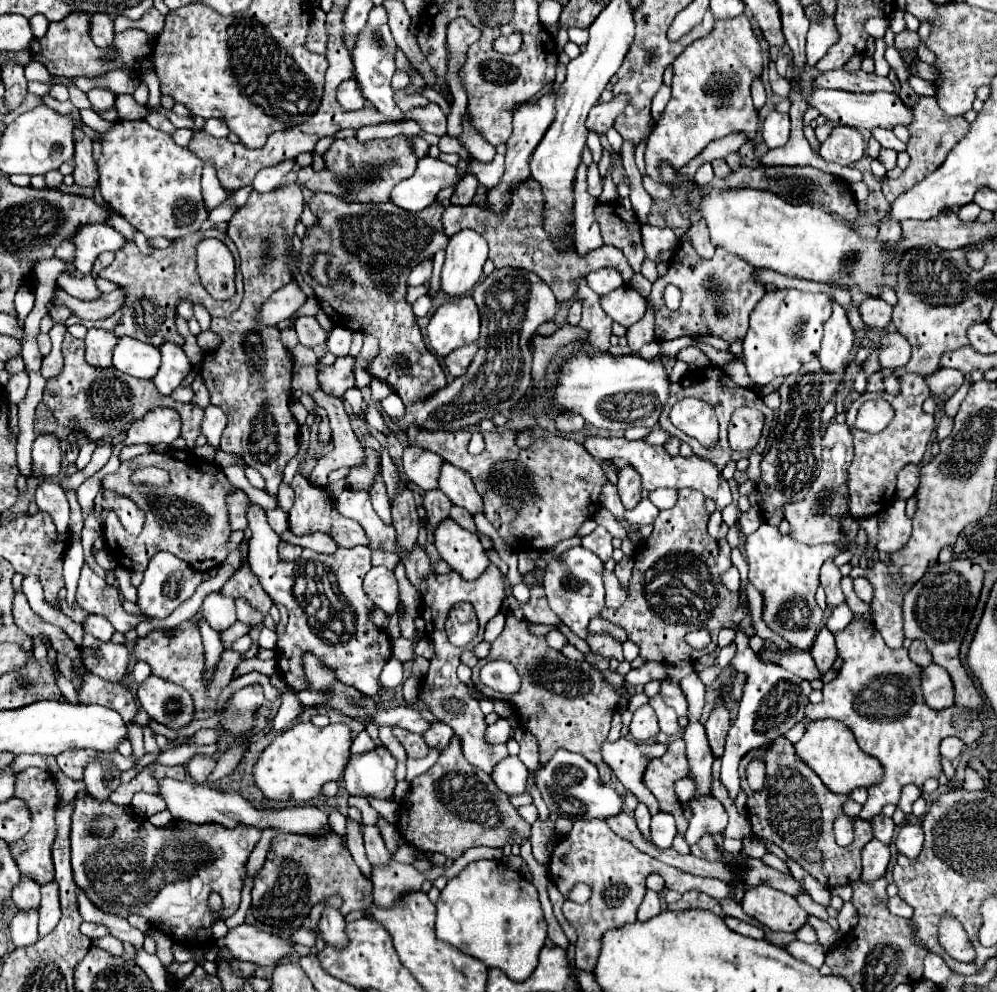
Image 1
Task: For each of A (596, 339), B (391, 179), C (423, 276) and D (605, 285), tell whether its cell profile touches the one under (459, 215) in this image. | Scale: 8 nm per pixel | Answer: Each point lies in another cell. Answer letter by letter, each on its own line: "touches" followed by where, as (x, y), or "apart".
A: touches (575, 290)
B: apart
C: apart
D: touches (609, 268)

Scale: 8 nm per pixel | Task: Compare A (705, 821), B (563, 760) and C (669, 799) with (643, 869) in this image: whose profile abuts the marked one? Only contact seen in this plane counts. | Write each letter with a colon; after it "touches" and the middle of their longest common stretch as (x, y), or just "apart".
A: apart
B: touches (590, 819)
C: apart

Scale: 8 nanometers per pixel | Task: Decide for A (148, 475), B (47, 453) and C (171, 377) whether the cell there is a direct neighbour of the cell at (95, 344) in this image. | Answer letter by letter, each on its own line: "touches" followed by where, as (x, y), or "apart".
A: apart
B: apart
C: apart

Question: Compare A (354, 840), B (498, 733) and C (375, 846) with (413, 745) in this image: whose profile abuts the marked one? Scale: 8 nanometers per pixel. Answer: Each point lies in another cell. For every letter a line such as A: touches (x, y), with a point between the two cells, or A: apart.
A: apart
B: apart
C: apart

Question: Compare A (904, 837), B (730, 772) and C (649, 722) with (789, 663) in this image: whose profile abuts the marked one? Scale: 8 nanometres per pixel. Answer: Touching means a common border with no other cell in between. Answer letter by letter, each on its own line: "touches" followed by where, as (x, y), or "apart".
A: apart
B: touches (782, 667)
C: apart

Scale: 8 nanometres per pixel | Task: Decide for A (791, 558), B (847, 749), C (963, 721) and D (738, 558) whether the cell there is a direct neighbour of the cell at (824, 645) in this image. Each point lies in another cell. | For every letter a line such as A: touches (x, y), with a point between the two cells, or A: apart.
A: touches (815, 637)
B: apart
C: touches (835, 644)
D: apart

